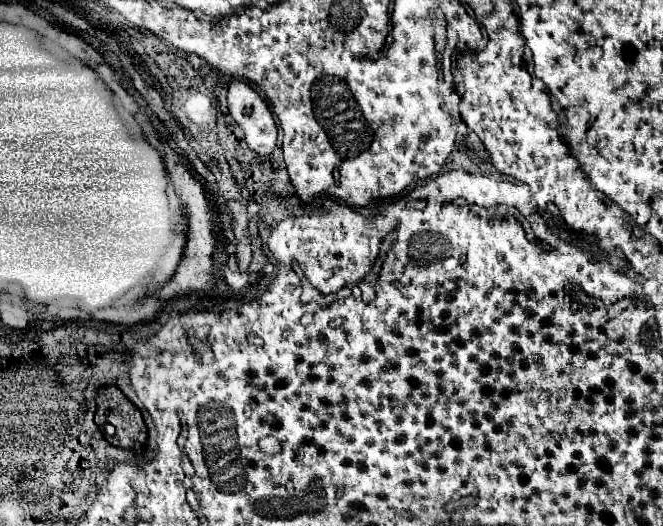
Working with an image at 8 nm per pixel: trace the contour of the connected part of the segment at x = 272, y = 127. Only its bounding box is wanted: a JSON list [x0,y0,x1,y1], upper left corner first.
[228,82,276,156]

